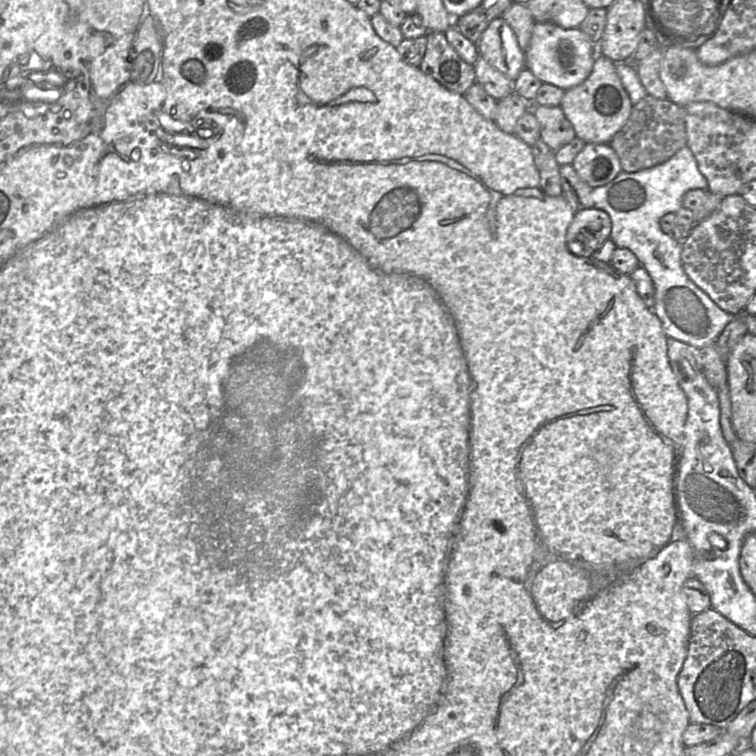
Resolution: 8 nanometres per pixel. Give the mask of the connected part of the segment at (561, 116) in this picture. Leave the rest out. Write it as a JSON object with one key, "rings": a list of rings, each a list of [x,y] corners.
{"rings":[[[531,105],[531,109],[539,123],[540,138],[552,151],[576,137],[573,125],[560,106]]]}

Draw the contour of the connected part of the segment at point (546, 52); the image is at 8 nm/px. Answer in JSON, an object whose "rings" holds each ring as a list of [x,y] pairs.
{"rings":[[[535,22],[527,49],[524,51],[525,68],[542,83],[568,90],[581,84],[591,73],[598,52],[580,28],[563,29],[553,23]]]}

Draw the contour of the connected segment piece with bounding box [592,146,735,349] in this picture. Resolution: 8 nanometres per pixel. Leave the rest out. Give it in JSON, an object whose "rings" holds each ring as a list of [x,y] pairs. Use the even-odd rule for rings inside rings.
{"rings":[[[685,146],[662,164],[637,172],[621,171],[609,183],[592,190],[593,208],[610,216],[612,229],[609,238],[617,247],[631,250],[652,278],[655,289],[652,310],[661,321],[666,336],[698,349],[715,344],[735,315],[722,310],[687,276],[681,262],[683,242],[665,234],[660,219],[683,207],[686,192],[707,190],[707,187],[707,179],[699,171],[694,154]]]}

